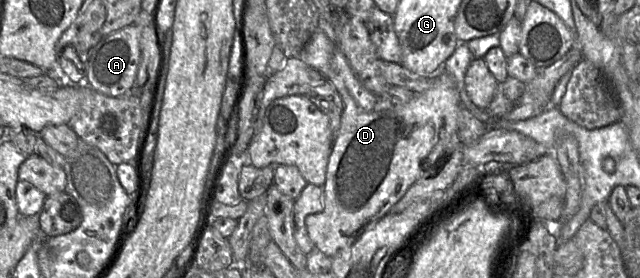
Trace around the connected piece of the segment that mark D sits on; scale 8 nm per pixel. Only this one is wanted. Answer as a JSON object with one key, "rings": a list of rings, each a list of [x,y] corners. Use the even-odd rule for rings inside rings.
{"rings":[[[317,29],[298,58],[320,72],[338,91],[343,113],[329,158],[323,185],[324,209],[306,217],[306,227],[315,249],[333,258],[348,250],[366,228],[386,216],[421,176],[421,164],[439,141],[457,132],[460,93],[445,71],[434,86],[417,93],[409,102],[387,111],[363,110],[335,70],[335,43]]]}

